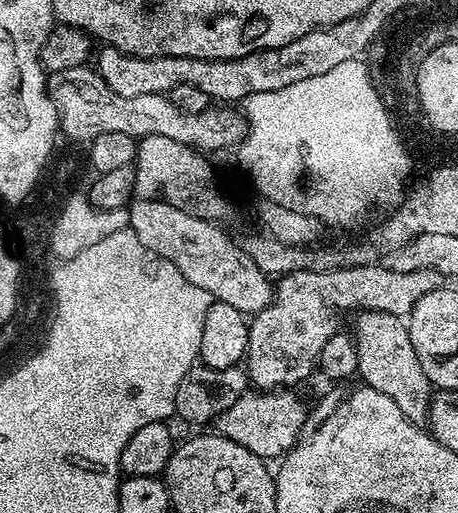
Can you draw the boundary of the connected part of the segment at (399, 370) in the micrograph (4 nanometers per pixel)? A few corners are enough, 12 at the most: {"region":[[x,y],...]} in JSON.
{"region":[[371,309],[352,336],[357,376],[415,423],[432,386],[403,318]]}

